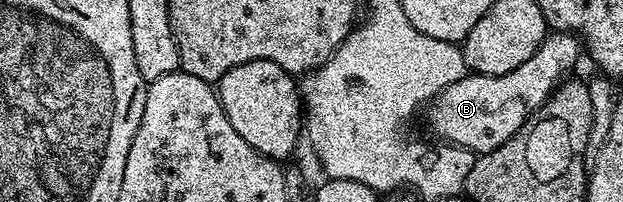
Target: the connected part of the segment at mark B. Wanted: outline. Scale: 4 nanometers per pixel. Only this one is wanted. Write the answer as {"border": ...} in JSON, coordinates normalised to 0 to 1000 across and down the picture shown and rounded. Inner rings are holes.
{"border":[[[881,158],[872,213],[838,332],[806,371],[758,361],[735,411],[716,431],[685,525],[687,599],[693,614],[695,683],[721,718],[738,718],[756,757],[774,762],[806,728],[835,644],[873,495],[892,446],[894,421],[913,376],[912,342],[934,282],[934,208],[917,163]],[[700,673],[700,678],[698,678]]]}

